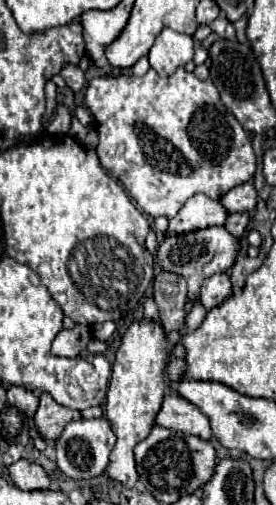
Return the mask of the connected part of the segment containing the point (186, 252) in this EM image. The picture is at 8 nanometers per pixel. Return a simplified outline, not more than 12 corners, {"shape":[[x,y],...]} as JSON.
{"shape":[[224,227],[166,237],[164,271],[188,281],[198,305],[204,279],[234,265],[238,241]]}

